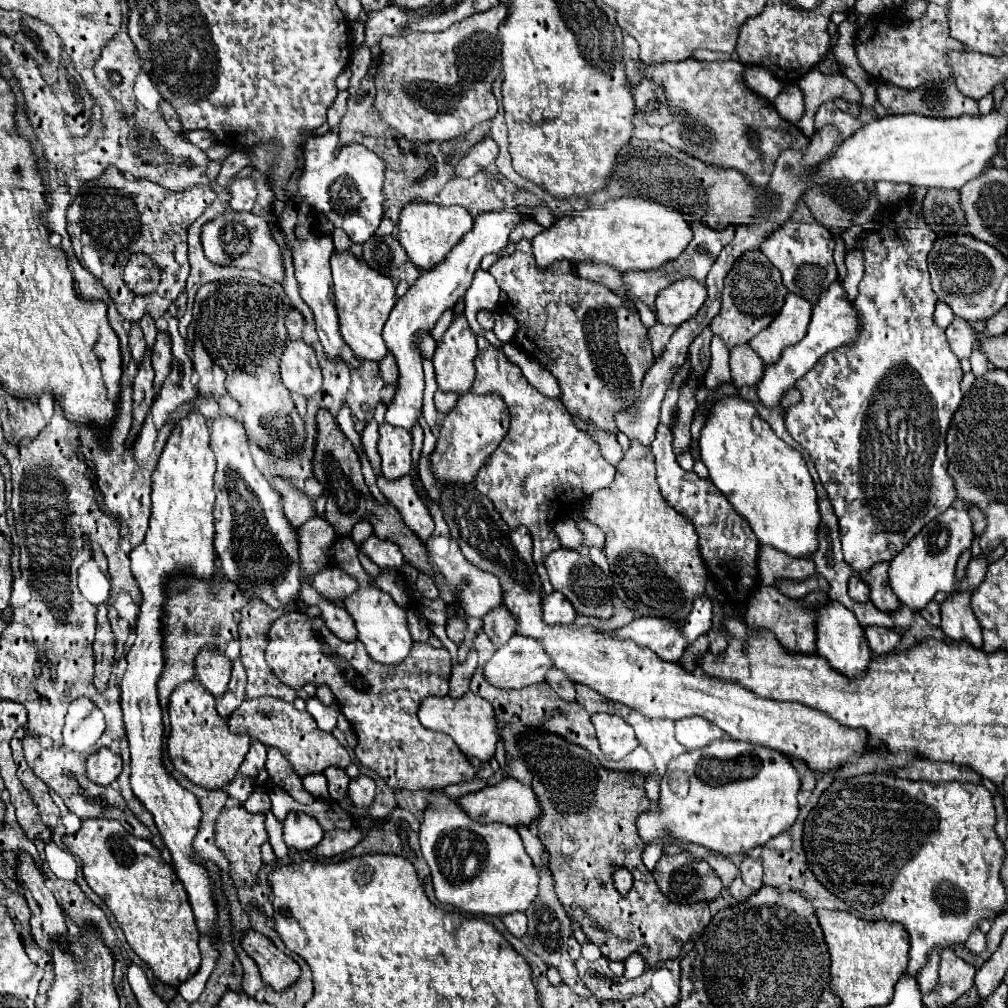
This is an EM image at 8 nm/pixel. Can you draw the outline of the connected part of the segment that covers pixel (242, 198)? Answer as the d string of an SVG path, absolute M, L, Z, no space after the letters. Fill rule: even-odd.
M248 176L248 178L234 180L230 184L230 196L232 196L232 200L230 200L232 210L236 210L236 212L250 212L254 208L254 204L256 204L256 196L258 196L254 178Z

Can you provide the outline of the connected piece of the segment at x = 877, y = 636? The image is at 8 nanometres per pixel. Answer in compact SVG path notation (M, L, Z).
M870 626L864 630L866 632L866 640L868 640L868 646L872 648L872 652L876 656L884 656L884 654L890 654L896 650L896 646L900 644L902 636L892 630L892 628L880 628L880 626Z

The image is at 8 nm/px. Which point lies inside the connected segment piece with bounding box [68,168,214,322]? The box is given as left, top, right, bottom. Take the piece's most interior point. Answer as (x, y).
(114, 218)

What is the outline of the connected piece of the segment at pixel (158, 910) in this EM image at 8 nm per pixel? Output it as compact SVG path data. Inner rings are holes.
M84 820L76 834L64 836L66 848L80 858L88 886L104 900L122 928L130 948L152 968L154 976L178 988L200 968L198 938L186 890L174 868L160 856L152 842L132 836L116 820Z

